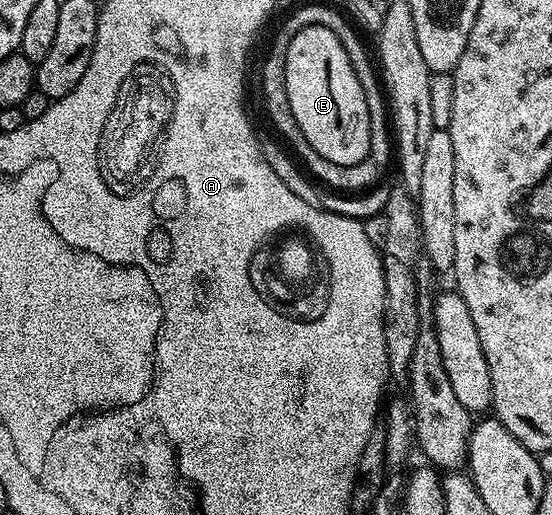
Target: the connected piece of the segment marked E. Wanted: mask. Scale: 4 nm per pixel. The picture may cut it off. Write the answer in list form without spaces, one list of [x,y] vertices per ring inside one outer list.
[[[309,26],[309,32],[301,31],[297,40],[291,38],[287,46],[286,88],[295,122],[316,153],[341,166],[352,166],[370,159],[369,148],[374,147],[374,142],[371,138],[365,91],[351,66],[351,58],[347,58],[347,50],[343,50],[343,42],[339,42],[339,38],[335,38],[327,26]]]

